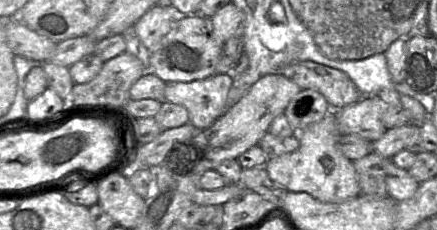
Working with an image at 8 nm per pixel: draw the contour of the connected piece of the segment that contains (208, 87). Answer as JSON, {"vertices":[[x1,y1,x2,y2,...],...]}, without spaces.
{"vertices":[[227,73,191,82,171,82,166,84,164,100,184,106,189,113,189,123,203,130,228,110,226,102,232,83]]}

